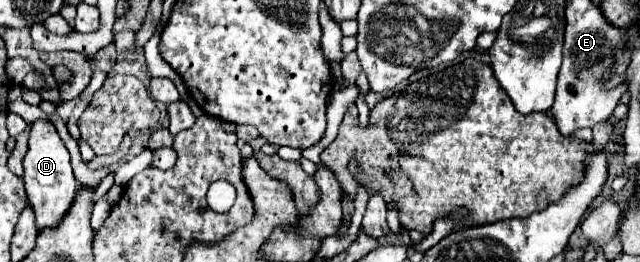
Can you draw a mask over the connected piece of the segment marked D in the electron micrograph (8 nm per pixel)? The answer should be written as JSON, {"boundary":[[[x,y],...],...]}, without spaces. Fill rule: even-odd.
{"boundary":[[[36,119],[32,123],[30,139],[28,139],[28,153],[24,157],[24,183],[26,183],[28,201],[36,213],[38,229],[54,227],[72,205],[72,199],[76,193],[76,177],[70,167],[70,153],[64,147],[50,119]]]}

